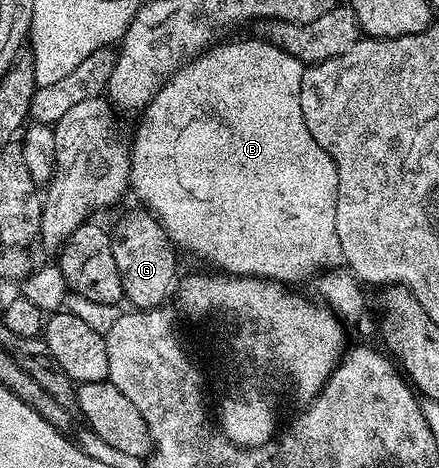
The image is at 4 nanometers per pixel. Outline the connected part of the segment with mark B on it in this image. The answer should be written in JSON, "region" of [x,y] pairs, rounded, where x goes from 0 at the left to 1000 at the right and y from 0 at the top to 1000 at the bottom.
{"region":[[[560,81],[554,90],[515,90],[481,96],[460,109],[440,128],[426,130],[408,141],[403,154],[394,158],[383,173],[369,182],[358,209],[349,220],[330,229],[328,246],[333,254],[323,261],[323,271],[314,278],[305,303],[301,295],[301,327],[296,333],[296,395],[301,415],[317,423],[321,438],[339,449],[369,483],[376,485],[380,500],[387,502],[387,515],[399,528],[417,526],[424,534],[437,534],[446,543],[462,543],[478,558],[490,560],[499,579],[513,581],[526,590],[547,585],[565,585],[585,594],[620,594],[626,598],[654,598],[651,594],[674,594],[692,585],[713,588],[718,581],[740,581],[781,566],[784,553],[779,532],[774,530],[774,504],[765,504],[765,419],[770,417],[770,370],[765,368],[765,350],[747,333],[747,325],[738,316],[729,316],[729,308],[720,308],[720,299],[711,299],[711,282],[702,282],[702,274],[692,265],[692,239],[683,231],[683,179],[688,177],[688,154],[692,137],[683,128],[674,128],[674,120],[665,120],[656,111],[640,107],[636,98],[622,98],[617,90],[588,81]]]}

